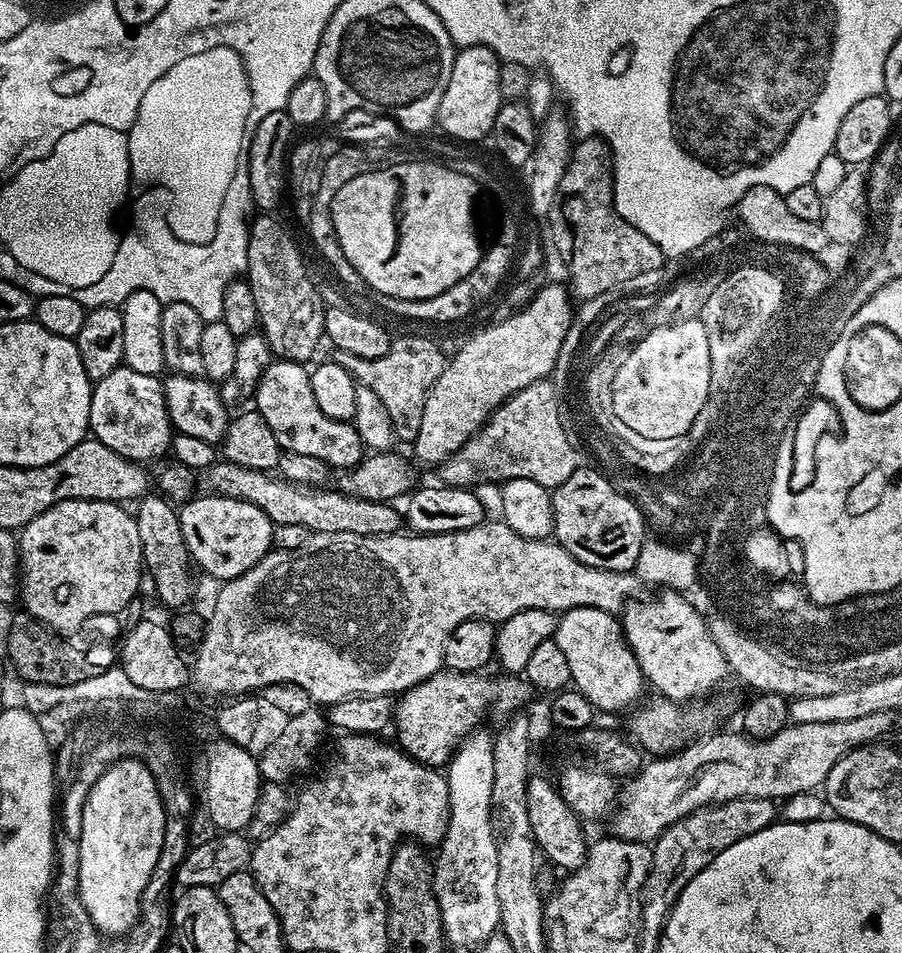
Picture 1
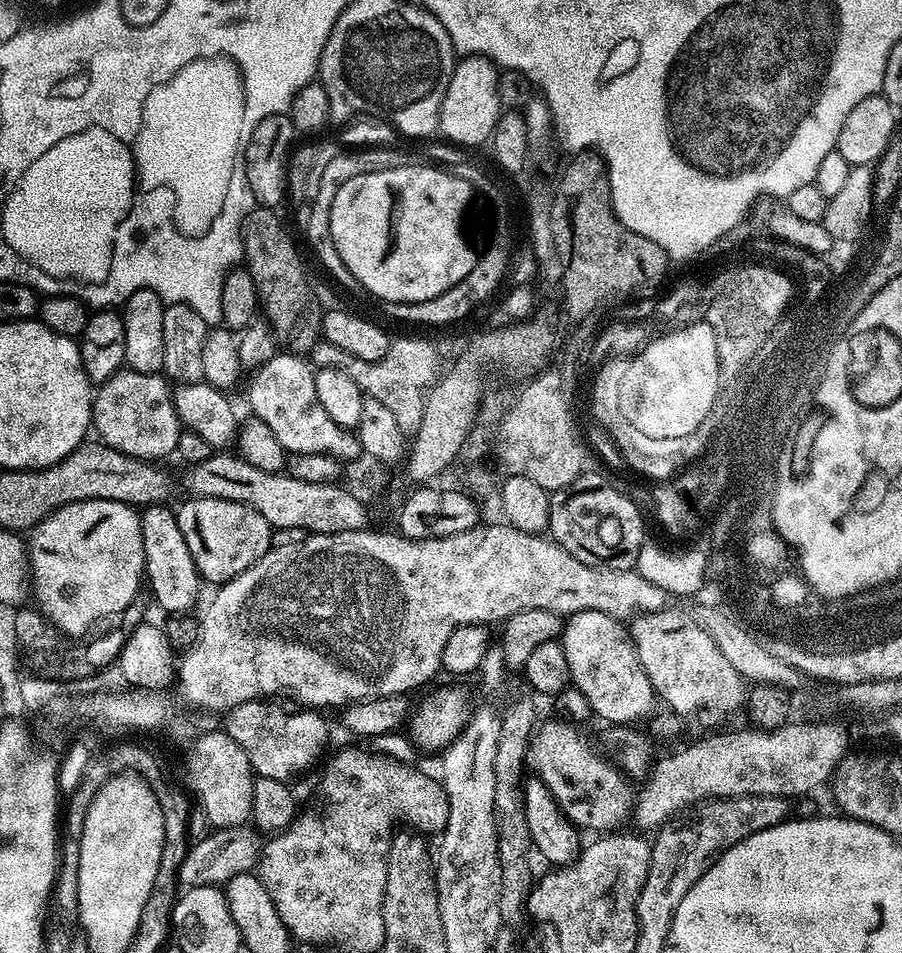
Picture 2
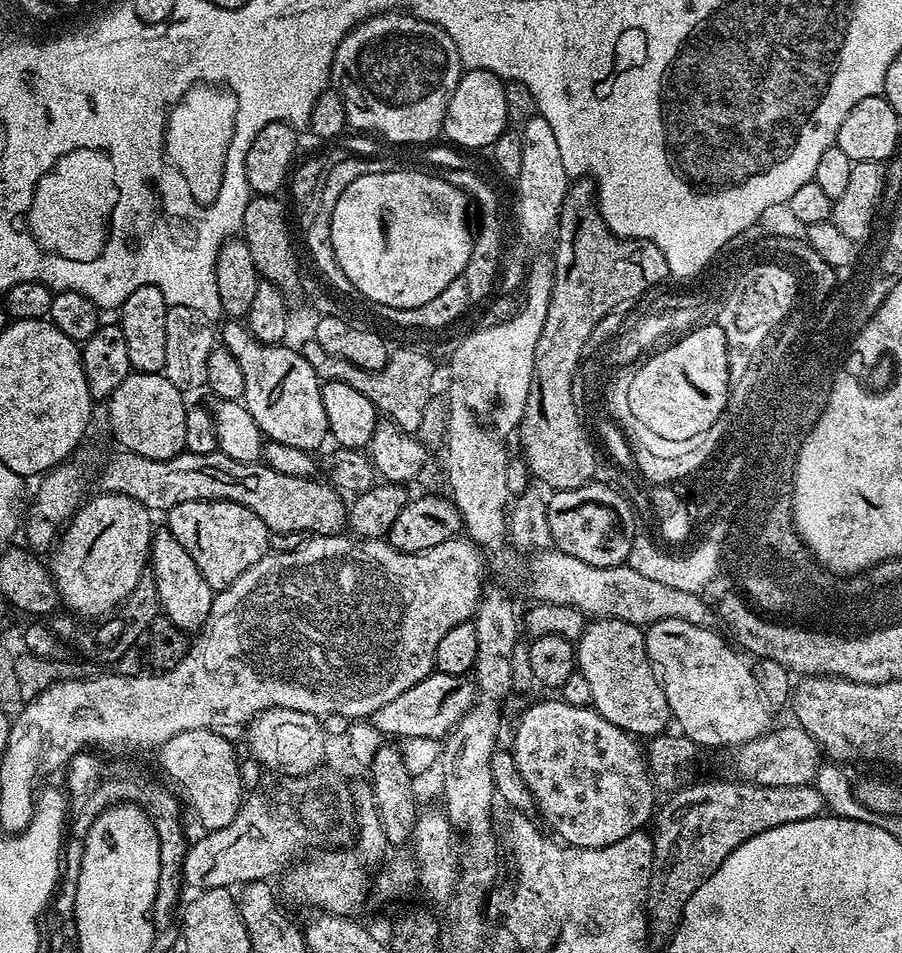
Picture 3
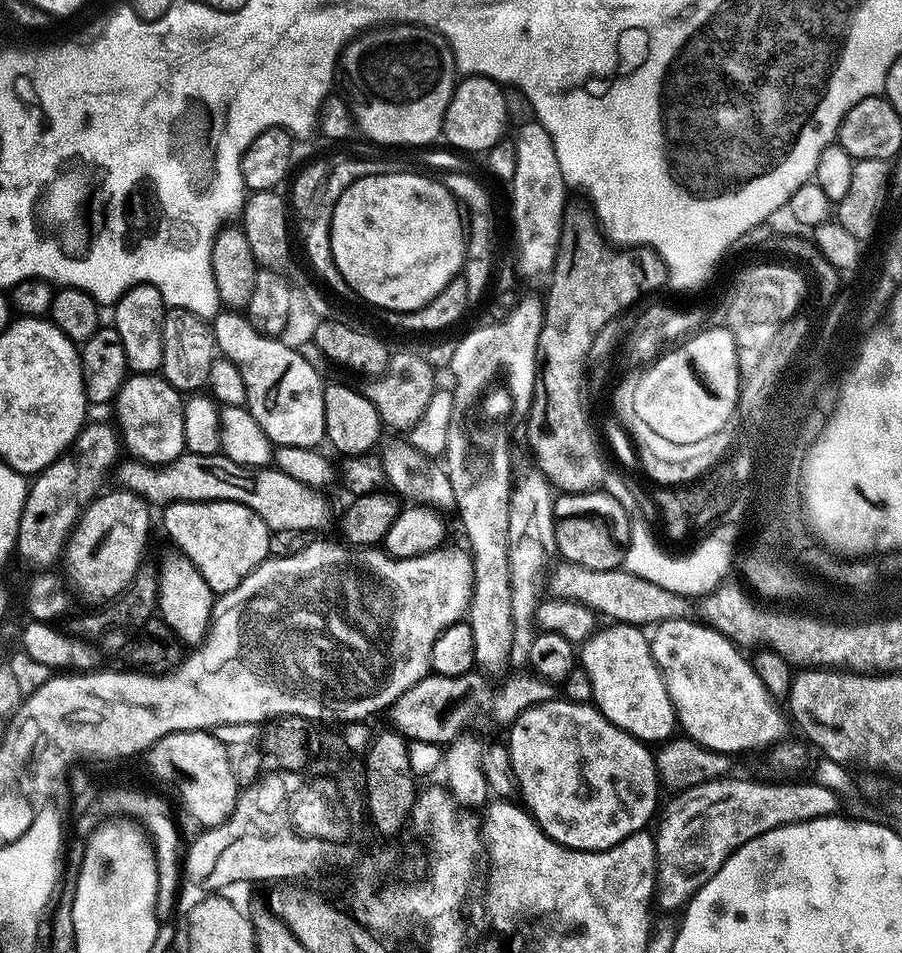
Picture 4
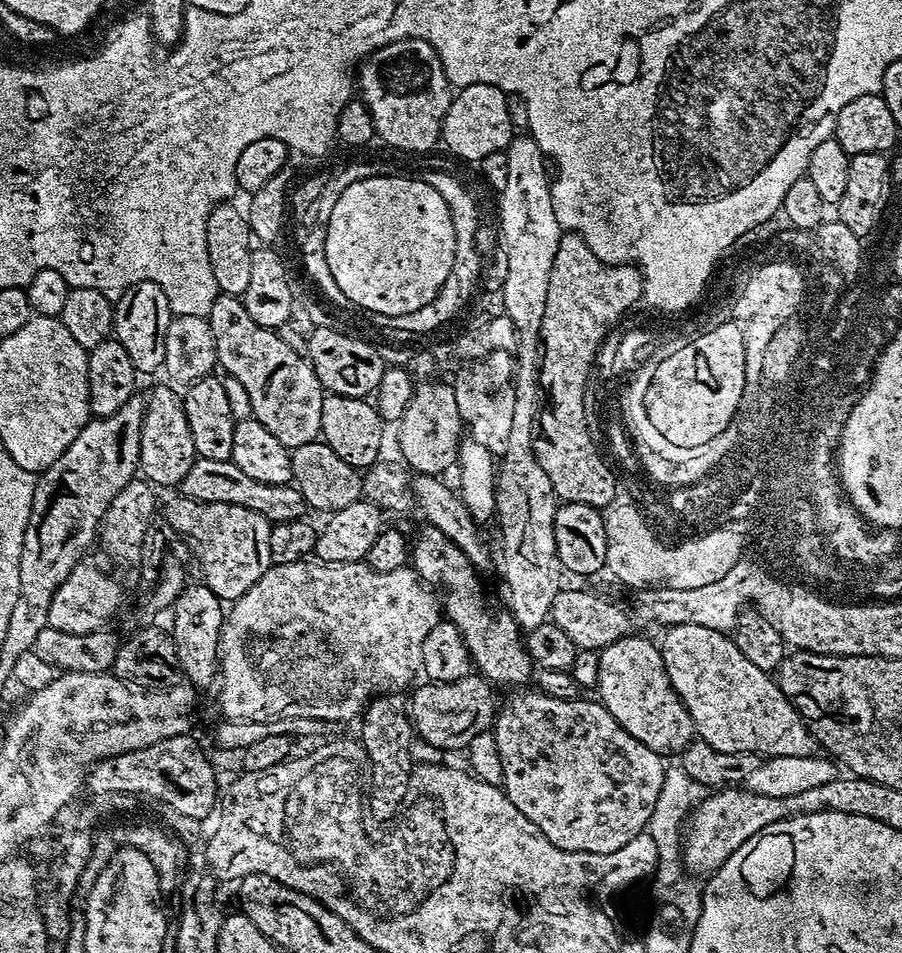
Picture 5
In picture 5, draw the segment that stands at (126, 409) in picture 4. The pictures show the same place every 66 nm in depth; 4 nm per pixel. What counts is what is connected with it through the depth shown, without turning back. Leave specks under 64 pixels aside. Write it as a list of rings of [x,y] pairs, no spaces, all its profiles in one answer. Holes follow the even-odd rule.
[[[171,386],[163,387],[147,393],[148,405],[140,434],[139,471],[143,479],[153,486],[178,486],[183,483],[190,466],[198,457],[194,450],[194,438],[190,438],[190,422],[186,422],[186,410],[181,393]]]

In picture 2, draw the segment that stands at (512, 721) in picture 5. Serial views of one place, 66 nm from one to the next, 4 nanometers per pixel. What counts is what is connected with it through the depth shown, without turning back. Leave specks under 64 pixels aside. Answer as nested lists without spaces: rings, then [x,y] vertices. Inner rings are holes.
[[[565,718],[555,719],[541,723],[528,741],[524,758],[527,771],[544,783],[564,817],[577,829],[589,828],[596,832],[592,834],[608,834],[619,829],[616,827],[630,820],[634,812],[633,781],[588,741],[583,727]]]

